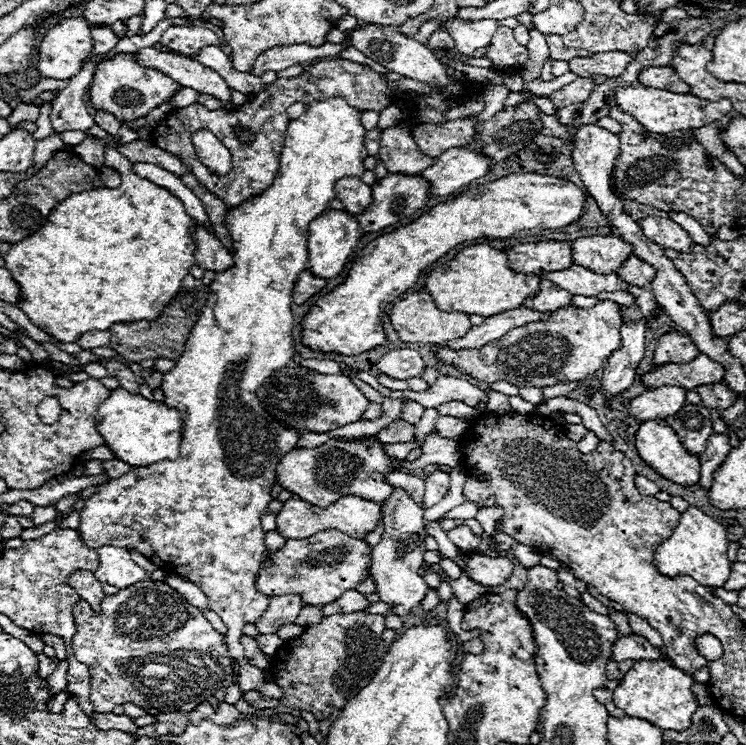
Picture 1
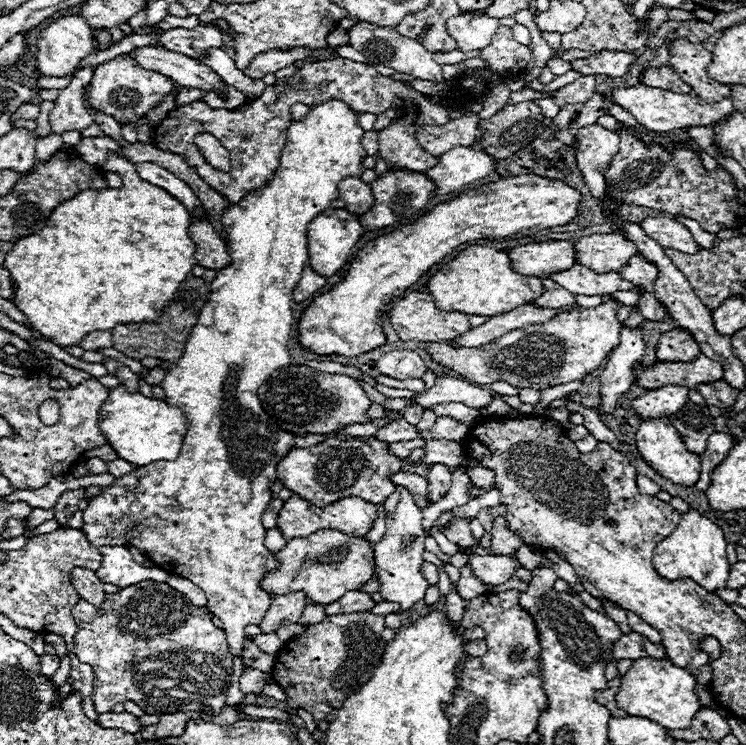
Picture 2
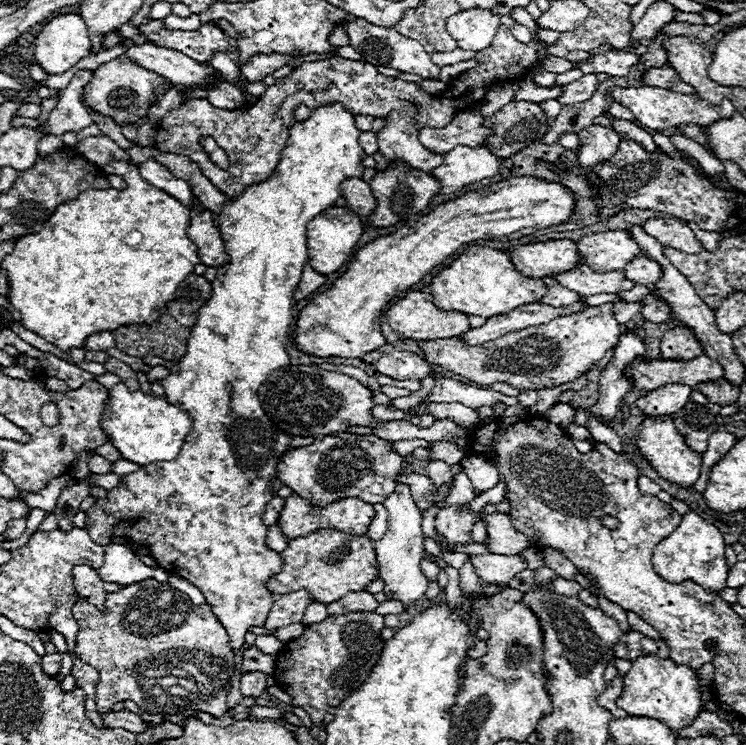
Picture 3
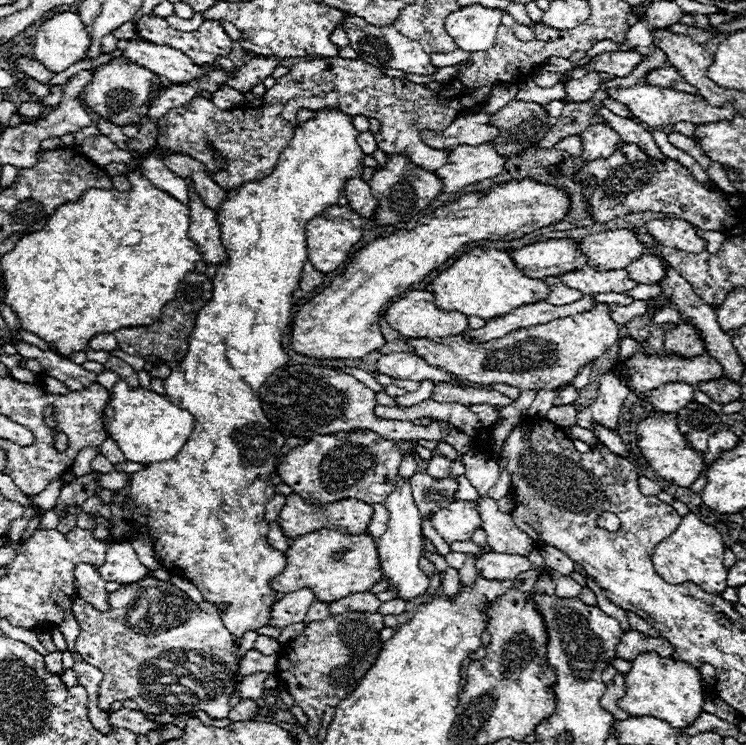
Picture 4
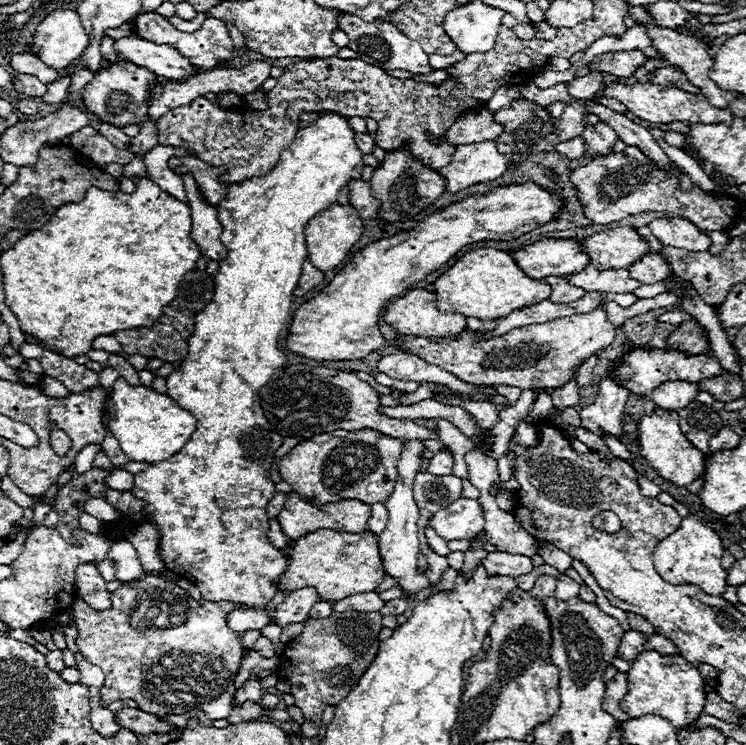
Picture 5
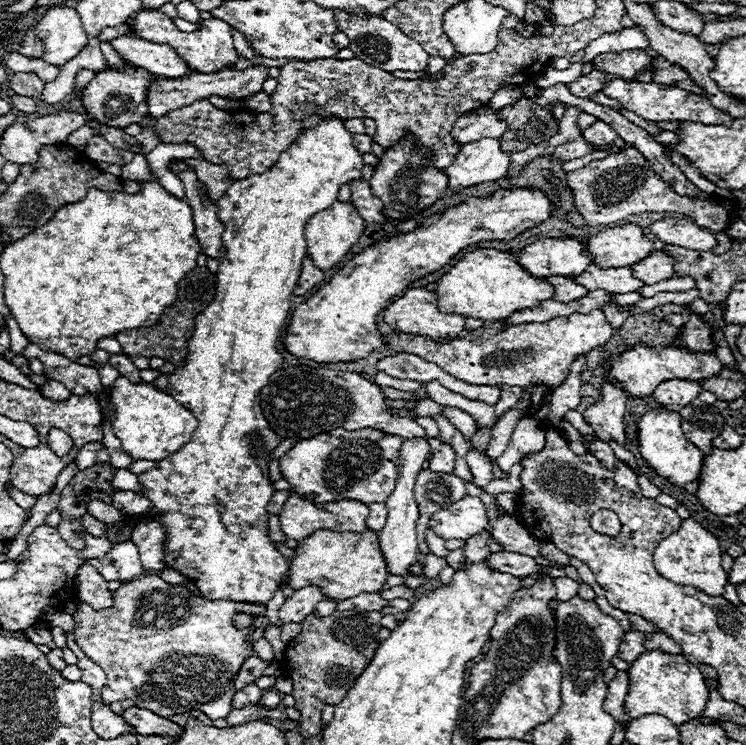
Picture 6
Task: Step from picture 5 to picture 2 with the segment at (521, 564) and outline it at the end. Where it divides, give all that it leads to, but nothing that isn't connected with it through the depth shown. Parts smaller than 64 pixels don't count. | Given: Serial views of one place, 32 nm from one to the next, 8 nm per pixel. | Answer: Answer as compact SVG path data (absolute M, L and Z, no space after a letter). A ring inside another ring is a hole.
M472 554L468 560L474 576L488 586L498 586L510 580L510 576L516 572L520 562L512 556L480 556Z

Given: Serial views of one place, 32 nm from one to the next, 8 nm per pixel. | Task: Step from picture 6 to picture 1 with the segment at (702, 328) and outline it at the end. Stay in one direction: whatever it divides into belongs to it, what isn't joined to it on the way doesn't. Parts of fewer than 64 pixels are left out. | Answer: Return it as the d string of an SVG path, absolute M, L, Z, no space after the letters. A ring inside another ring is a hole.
M668 332L658 340L658 346L654 350L654 360L652 366L660 366L660 364L684 364L684 362L692 362L696 356L700 354L700 350L696 348L696 344L692 342L690 336L686 334L678 334Z

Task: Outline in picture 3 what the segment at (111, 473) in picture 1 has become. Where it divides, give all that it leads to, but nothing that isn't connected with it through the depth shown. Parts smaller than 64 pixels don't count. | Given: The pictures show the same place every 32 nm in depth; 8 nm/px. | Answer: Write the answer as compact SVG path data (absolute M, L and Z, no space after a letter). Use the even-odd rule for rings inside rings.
M118 460L118 462L112 462L112 472L118 474L118 476L124 476L124 474L130 474L130 472L136 472L140 466L134 466L134 462L126 462L126 460Z

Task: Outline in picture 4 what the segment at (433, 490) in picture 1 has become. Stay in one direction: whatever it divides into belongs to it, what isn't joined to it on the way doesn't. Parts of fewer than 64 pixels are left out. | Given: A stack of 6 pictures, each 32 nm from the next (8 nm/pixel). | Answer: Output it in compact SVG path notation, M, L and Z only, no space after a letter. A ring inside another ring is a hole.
M434 456L430 462L428 462L428 474L436 480L442 480L442 478L450 478L450 462L446 458L440 458L440 456Z

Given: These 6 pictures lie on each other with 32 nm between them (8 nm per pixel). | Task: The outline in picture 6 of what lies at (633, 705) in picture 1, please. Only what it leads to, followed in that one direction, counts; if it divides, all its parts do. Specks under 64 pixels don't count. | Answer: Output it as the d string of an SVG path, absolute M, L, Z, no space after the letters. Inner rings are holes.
M652 650L636 658L628 670L628 696L624 700L624 710L630 718L658 714L668 718L674 726L682 726L684 722L702 714L708 694L710 692L704 676L682 654L664 654L660 650Z

